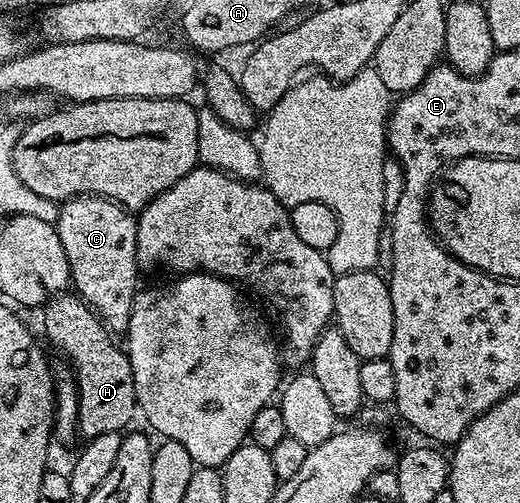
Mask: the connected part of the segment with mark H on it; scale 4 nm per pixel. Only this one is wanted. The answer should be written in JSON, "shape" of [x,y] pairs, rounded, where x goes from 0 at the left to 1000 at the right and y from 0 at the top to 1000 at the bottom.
{"shape":[[[117,583],[108,588],[106,594],[94,596],[85,604],[81,612],[81,624],[85,624],[85,658],[92,664],[92,674],[117,698],[119,704],[131,712],[129,728],[135,732],[144,757],[146,757],[146,779],[150,781],[150,837],[146,839],[152,863],[160,867],[163,875],[179,873],[181,869],[196,869],[196,861],[219,861],[221,857],[237,859],[238,847],[252,837],[254,831],[263,831],[265,811],[262,805],[262,775],[258,773],[258,734],[250,726],[246,716],[244,696],[237,688],[223,690],[217,660],[210,658],[200,642],[185,628],[175,610],[144,583]]]}

